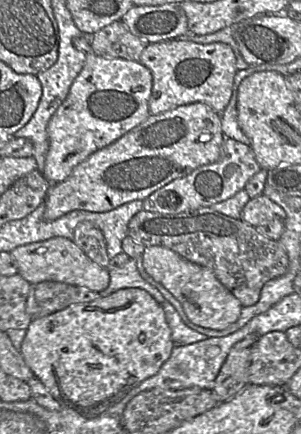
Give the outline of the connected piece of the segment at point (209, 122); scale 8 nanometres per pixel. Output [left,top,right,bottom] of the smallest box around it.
[43,103,224,221]

